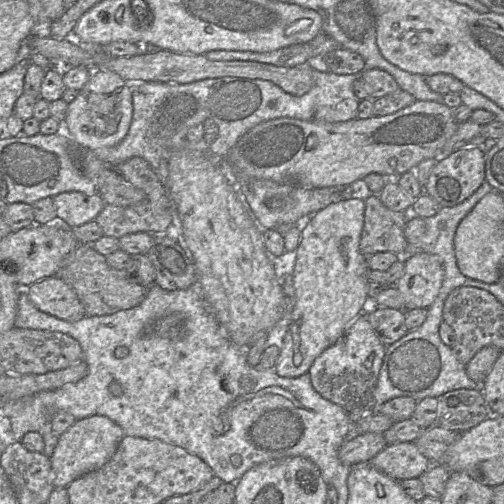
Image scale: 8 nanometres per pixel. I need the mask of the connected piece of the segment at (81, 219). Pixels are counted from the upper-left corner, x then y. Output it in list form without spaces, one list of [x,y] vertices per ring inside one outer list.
[[[77,191],[60,193],[53,202],[58,219],[73,228],[95,220],[106,205],[99,194],[87,196]]]

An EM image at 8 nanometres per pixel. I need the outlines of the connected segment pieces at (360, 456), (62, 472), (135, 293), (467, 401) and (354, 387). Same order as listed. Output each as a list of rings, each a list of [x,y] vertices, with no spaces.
[[[367,432],[351,434],[338,452],[339,460],[349,466],[369,463],[369,461],[387,446],[382,433]]]
[[[93,415],[76,420],[58,437],[50,457],[54,488],[67,487],[75,479],[103,467],[114,455],[124,436],[123,429],[106,416]]]
[[[80,244],[64,260],[54,276],[62,279],[75,291],[86,316],[110,315],[131,309],[140,304],[148,293],[148,287],[131,282],[125,269],[111,268],[106,262],[106,257],[96,252],[89,244]]]
[[[458,389],[438,398],[436,425],[455,432],[469,430],[491,416],[482,392],[477,389]]]
[[[366,309],[333,345],[314,360],[309,368],[314,389],[323,398],[341,406],[350,416],[351,425],[372,410],[373,392],[386,347],[371,326]]]

